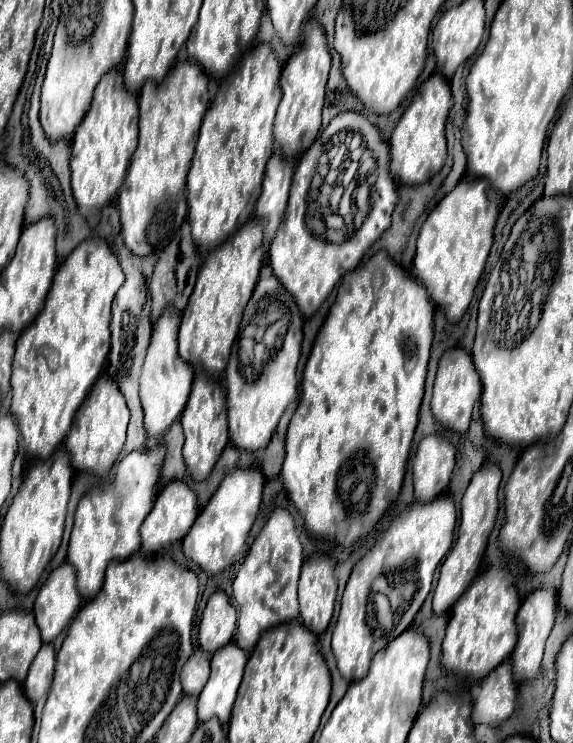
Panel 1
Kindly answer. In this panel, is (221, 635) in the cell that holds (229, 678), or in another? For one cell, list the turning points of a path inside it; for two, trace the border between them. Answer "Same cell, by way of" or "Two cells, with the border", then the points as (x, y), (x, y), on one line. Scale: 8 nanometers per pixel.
Two cells, with the border (211, 657), (218, 650), (220, 650), (220, 648), (227, 646), (231, 641), (234, 640)

